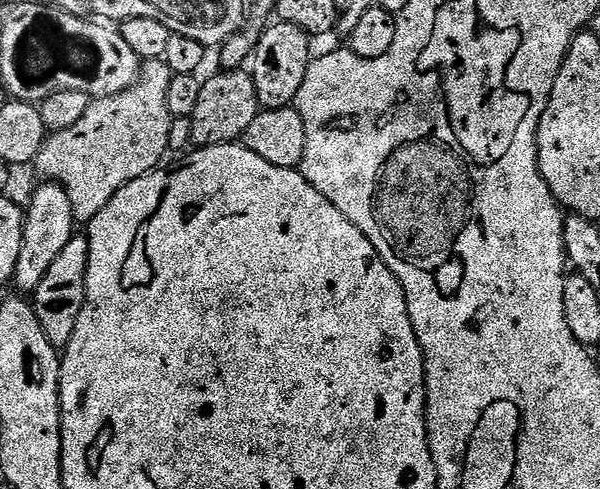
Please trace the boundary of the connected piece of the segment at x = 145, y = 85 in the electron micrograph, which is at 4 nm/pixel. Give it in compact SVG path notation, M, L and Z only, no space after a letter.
M161 58L152 60L151 62L142 62L140 66L140 77L138 81L131 84L124 92L120 92L116 96L108 96L107 98L95 98L90 103L88 112L84 112L84 116L80 116L77 124L72 124L72 128L64 128L63 130L53 131L47 137L46 142L42 146L36 159L36 167L43 175L41 176L47 182L57 182L59 186L63 186L68 192L68 196L74 205L74 216L79 223L88 224L100 212L100 208L104 208L104 204L108 204L108 200L112 200L112 196L116 196L116 192L120 188L124 188L124 184L132 184L132 180L136 180L140 176L149 174L152 170L157 170L163 165L162 157L168 154L170 150L170 123L172 121L168 112L168 84L171 80L170 69L168 64Z

